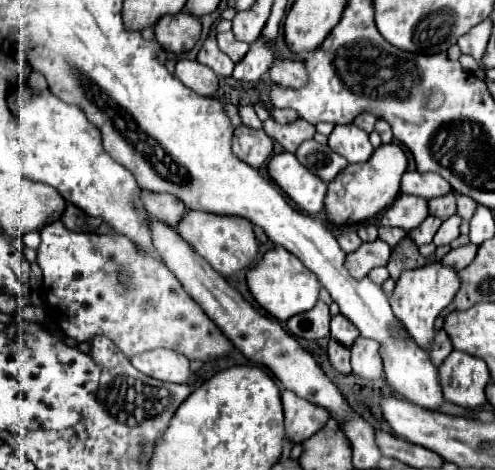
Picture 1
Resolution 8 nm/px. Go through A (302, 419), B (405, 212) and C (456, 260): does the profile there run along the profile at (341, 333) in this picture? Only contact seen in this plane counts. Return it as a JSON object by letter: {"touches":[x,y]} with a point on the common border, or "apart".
{"A":"apart","B":"apart","C":"apart"}

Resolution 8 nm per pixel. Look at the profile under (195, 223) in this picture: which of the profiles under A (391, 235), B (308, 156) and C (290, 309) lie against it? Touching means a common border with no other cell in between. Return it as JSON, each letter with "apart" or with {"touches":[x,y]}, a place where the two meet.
{"A":"apart","B":"apart","C":{"touches":[253,264]}}

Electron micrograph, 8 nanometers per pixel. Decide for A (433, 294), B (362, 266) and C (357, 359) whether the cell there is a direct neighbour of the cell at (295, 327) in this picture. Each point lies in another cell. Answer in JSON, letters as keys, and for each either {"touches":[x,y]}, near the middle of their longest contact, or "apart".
{"A":"apart","B":"apart","C":"apart"}

